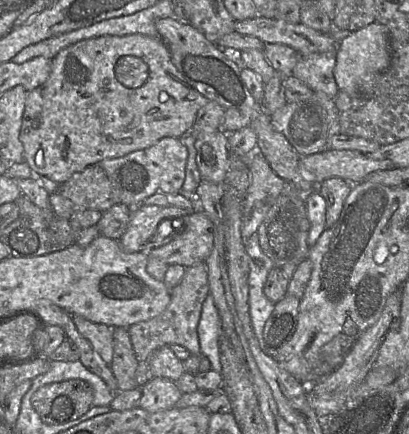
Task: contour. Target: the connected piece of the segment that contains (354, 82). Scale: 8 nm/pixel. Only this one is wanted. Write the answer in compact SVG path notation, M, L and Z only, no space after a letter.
M373 22L338 42L333 70L336 85L340 91L355 94L358 88L376 75L385 71L391 63L390 34L388 28Z

